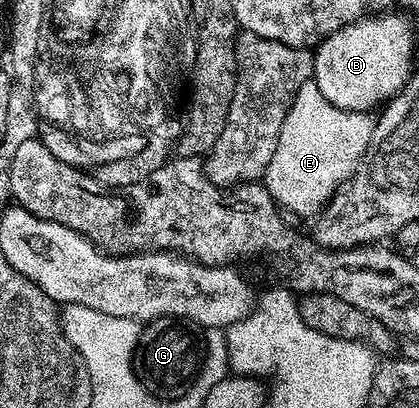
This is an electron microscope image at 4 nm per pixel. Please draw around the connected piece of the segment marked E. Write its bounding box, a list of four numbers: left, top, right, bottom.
[262,80,375,215]

